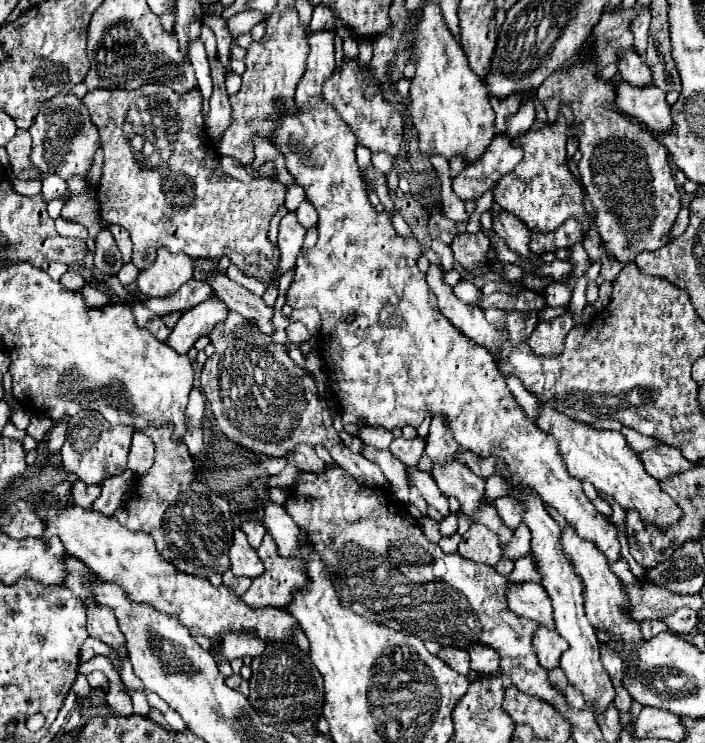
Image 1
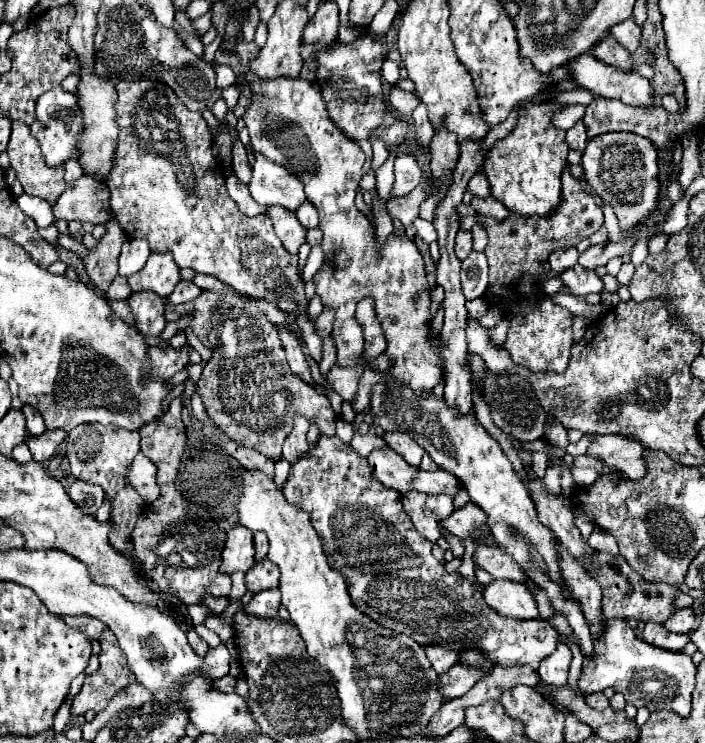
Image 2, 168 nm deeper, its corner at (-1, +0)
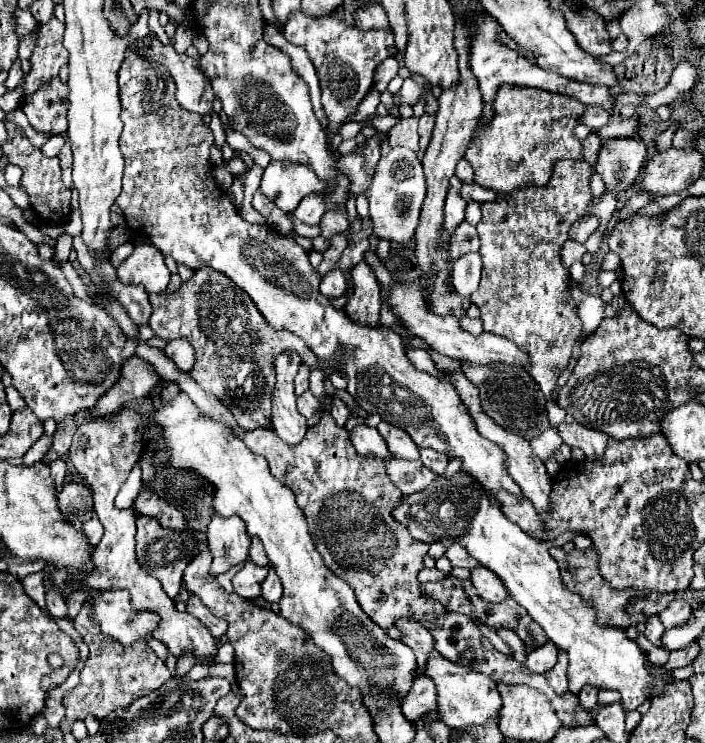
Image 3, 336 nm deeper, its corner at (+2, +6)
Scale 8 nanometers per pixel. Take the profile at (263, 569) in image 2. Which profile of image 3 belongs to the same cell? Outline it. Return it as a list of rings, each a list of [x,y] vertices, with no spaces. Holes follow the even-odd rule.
[[[251,560],[233,576],[233,588],[235,594],[243,596],[245,600],[255,600],[261,598],[261,582],[267,576],[267,566],[257,566]]]

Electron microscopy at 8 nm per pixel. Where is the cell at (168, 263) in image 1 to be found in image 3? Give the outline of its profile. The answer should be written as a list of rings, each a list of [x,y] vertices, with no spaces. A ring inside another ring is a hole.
[[[139,244],[135,246],[135,252],[119,264],[117,276],[123,284],[141,284],[151,294],[167,288],[171,272],[167,270],[163,254],[157,248]]]

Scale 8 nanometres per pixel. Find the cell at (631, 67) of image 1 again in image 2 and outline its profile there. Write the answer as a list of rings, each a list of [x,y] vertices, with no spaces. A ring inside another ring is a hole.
[[[610,34],[604,36],[594,48],[592,48],[594,56],[600,58],[602,62],[614,66],[614,68],[620,68],[624,72],[632,72],[634,70],[634,62],[632,62],[632,54],[622,48]]]

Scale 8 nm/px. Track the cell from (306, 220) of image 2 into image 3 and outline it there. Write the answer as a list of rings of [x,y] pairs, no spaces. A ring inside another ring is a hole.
[[[305,196],[305,200],[301,200],[301,204],[295,210],[295,216],[311,226],[317,226],[321,222],[321,216],[325,214],[325,200],[321,196]]]

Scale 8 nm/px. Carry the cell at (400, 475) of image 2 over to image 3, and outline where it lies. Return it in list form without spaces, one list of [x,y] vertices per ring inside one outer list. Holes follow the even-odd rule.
[[[365,424],[355,426],[349,432],[349,440],[355,446],[357,454],[361,456],[381,456],[381,460],[391,460],[391,452],[387,452],[385,448],[385,440],[381,440],[381,434],[377,432],[377,428],[369,428]]]

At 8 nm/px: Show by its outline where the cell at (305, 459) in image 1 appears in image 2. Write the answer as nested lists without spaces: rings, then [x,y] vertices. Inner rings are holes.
[[[296,416],[294,418],[294,430],[292,434],[286,438],[284,442],[284,450],[282,450],[282,458],[288,460],[290,464],[294,464],[296,460],[300,460],[304,454],[308,454],[308,420],[304,416]]]

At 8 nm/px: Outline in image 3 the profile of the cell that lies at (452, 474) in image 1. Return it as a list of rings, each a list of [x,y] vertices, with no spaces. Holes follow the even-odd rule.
[[[389,460],[387,464],[387,474],[389,480],[407,496],[413,492],[421,492],[423,488],[429,486],[429,482],[435,480],[435,472],[429,472],[421,464],[421,460]]]

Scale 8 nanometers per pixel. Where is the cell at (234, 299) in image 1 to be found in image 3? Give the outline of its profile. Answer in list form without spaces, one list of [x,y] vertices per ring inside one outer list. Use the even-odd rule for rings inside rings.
[[[301,364],[297,376],[295,376],[295,394],[301,396],[303,392],[309,390],[309,366]]]

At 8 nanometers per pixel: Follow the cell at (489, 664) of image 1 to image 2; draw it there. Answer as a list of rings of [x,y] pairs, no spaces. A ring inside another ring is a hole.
[[[456,664],[446,674],[440,674],[440,692],[448,700],[458,698],[458,696],[466,694],[484,676],[486,674],[484,674],[482,668],[474,668],[474,666],[468,666],[468,664],[464,664],[464,666]]]

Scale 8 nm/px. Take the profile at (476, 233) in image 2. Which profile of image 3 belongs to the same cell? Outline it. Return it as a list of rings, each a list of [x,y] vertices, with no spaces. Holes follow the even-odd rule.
[[[469,202],[469,204],[467,204],[465,220],[467,220],[471,226],[477,226],[477,222],[481,220],[481,210],[479,210],[479,204],[477,204],[477,202]]]

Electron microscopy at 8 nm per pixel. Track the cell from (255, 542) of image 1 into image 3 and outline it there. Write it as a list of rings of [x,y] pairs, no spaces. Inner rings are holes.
[[[253,536],[253,538],[251,538],[249,560],[251,560],[251,562],[255,562],[257,566],[267,566],[267,564],[269,564],[267,554],[265,554],[265,550],[263,550],[263,544],[261,544],[261,540],[259,540],[257,536]]]

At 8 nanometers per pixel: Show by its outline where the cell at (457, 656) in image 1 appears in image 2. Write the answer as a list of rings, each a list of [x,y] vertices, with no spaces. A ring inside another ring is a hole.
[[[428,646],[426,648],[426,656],[432,662],[434,670],[440,672],[440,674],[448,672],[454,664],[460,662],[460,652],[448,650],[448,648],[442,648],[442,646]]]

